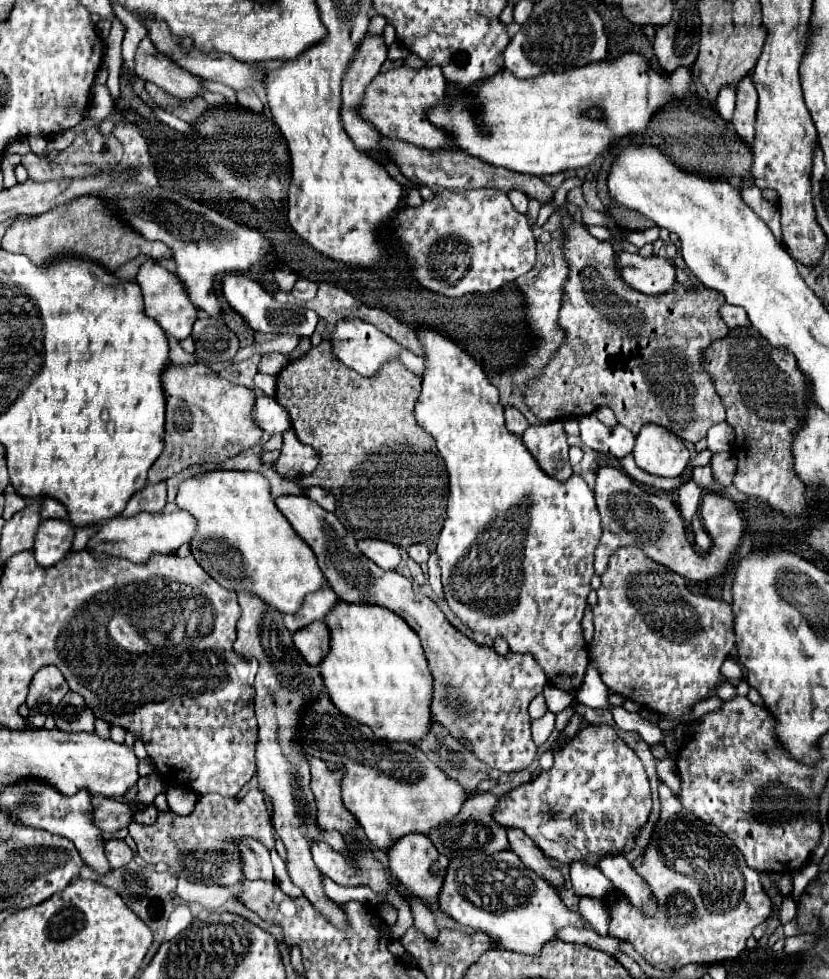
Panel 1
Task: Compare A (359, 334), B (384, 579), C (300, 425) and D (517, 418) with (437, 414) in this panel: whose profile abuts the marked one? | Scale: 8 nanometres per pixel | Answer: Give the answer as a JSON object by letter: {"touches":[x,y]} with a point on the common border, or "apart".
{"A":{"touches":[424,365]},"B":{"touches":[535,660]},"C":{"touches":[439,454]},"D":{"touches":[507,427]}}

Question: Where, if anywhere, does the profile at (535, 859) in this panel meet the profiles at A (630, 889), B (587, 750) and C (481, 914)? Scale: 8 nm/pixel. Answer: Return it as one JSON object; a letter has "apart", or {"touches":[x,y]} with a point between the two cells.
{"A":"apart","B":{"touches":[535,844]},"C":{"touches":[534,870]}}

